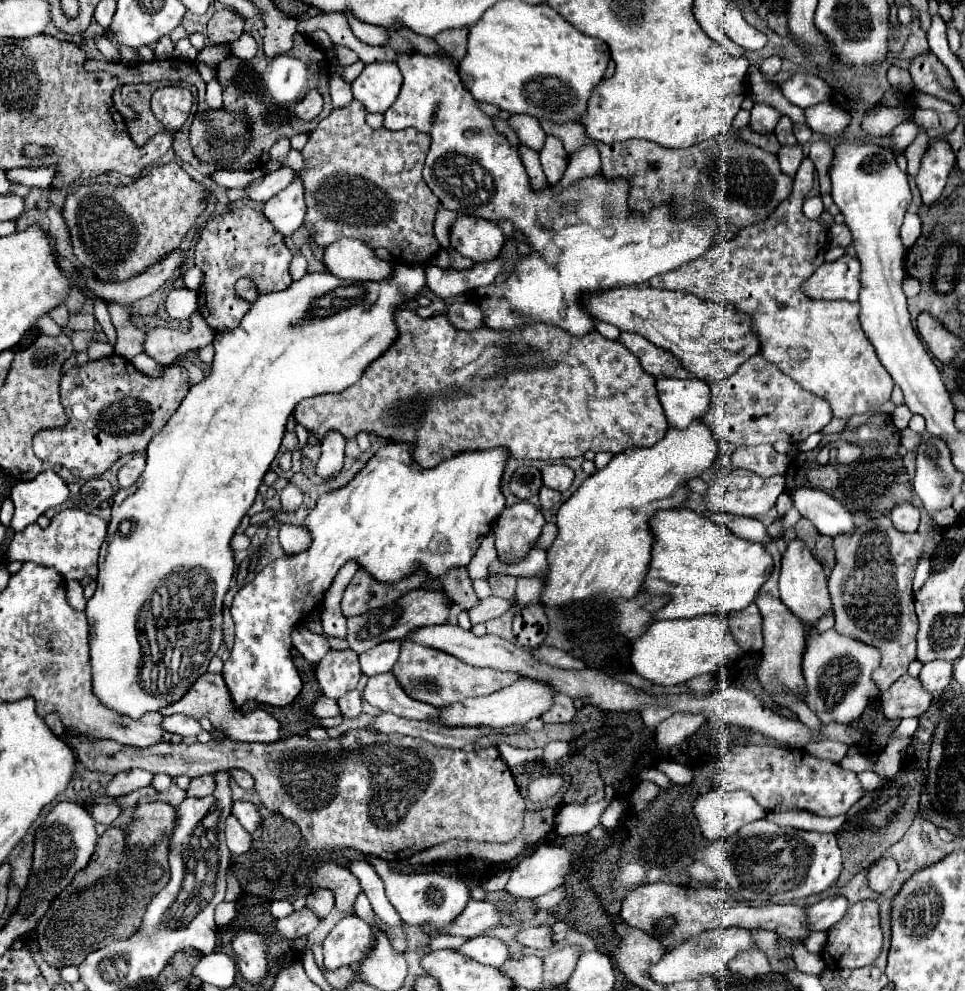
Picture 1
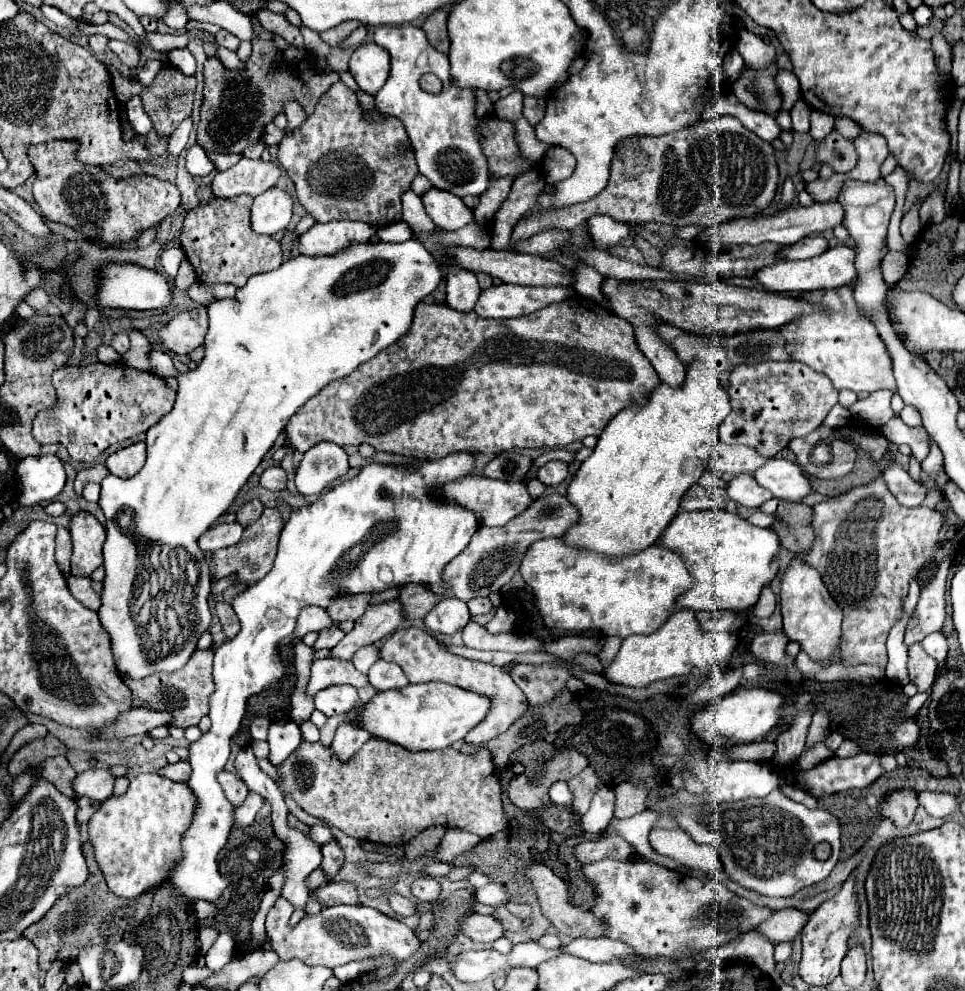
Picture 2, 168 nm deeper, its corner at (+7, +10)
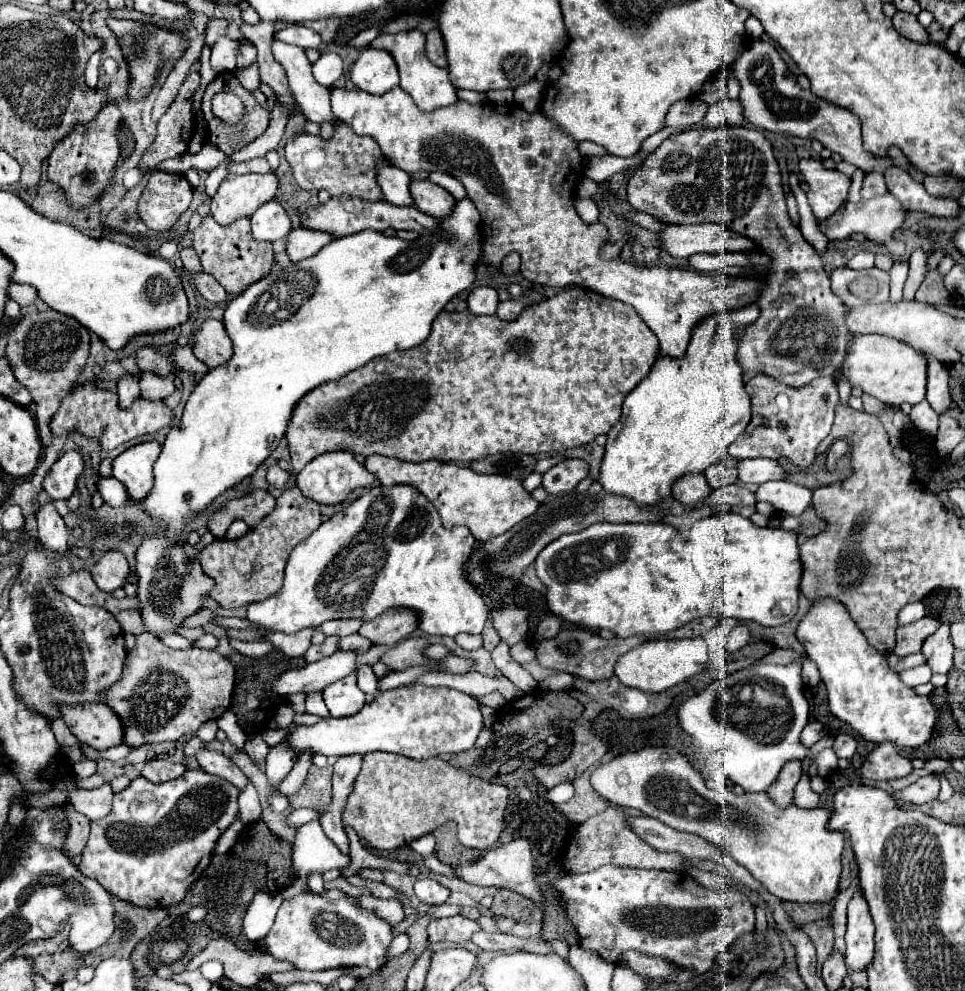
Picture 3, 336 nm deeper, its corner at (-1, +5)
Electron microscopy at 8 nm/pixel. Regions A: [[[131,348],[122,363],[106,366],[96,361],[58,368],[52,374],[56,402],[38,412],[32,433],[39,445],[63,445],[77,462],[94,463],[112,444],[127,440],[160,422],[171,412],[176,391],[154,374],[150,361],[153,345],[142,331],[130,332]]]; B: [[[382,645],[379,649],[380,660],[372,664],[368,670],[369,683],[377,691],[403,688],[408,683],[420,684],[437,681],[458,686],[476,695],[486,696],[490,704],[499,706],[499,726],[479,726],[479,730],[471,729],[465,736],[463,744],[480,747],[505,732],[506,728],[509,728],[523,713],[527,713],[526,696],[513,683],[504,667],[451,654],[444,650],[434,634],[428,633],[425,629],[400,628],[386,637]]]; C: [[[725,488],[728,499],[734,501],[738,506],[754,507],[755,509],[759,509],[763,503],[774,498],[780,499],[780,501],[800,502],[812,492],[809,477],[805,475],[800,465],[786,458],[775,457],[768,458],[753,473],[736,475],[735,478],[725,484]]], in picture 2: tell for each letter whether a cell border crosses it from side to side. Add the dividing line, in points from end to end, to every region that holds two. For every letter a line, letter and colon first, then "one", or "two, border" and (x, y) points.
A: two, border (122, 363), (138, 369), (153, 373)
B: two, border (380, 659), (396, 663), (402, 669), (408, 682)
C: two, border (752, 473), (754, 479), (775, 497)

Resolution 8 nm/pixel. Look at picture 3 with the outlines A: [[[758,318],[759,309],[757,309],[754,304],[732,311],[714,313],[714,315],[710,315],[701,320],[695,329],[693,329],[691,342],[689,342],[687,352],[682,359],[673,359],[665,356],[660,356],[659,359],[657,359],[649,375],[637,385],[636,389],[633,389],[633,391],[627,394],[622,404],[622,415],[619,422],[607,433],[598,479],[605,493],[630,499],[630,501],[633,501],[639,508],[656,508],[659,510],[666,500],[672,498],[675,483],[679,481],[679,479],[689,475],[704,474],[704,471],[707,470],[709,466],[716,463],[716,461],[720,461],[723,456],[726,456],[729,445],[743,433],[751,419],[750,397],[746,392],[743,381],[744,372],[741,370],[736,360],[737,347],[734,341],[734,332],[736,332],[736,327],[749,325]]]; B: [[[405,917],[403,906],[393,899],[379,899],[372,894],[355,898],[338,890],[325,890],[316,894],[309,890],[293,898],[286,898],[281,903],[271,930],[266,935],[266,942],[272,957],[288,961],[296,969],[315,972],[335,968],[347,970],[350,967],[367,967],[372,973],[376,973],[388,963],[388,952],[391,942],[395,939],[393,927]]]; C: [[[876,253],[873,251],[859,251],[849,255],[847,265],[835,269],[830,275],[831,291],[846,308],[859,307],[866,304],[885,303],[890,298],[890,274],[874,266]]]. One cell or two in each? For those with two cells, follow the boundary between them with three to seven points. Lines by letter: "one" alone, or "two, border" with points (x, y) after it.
A: one
B: two, border (355, 899), (367, 910), (370, 910), (393, 926)
C: two, border (873, 266), (859, 270), (844, 267)

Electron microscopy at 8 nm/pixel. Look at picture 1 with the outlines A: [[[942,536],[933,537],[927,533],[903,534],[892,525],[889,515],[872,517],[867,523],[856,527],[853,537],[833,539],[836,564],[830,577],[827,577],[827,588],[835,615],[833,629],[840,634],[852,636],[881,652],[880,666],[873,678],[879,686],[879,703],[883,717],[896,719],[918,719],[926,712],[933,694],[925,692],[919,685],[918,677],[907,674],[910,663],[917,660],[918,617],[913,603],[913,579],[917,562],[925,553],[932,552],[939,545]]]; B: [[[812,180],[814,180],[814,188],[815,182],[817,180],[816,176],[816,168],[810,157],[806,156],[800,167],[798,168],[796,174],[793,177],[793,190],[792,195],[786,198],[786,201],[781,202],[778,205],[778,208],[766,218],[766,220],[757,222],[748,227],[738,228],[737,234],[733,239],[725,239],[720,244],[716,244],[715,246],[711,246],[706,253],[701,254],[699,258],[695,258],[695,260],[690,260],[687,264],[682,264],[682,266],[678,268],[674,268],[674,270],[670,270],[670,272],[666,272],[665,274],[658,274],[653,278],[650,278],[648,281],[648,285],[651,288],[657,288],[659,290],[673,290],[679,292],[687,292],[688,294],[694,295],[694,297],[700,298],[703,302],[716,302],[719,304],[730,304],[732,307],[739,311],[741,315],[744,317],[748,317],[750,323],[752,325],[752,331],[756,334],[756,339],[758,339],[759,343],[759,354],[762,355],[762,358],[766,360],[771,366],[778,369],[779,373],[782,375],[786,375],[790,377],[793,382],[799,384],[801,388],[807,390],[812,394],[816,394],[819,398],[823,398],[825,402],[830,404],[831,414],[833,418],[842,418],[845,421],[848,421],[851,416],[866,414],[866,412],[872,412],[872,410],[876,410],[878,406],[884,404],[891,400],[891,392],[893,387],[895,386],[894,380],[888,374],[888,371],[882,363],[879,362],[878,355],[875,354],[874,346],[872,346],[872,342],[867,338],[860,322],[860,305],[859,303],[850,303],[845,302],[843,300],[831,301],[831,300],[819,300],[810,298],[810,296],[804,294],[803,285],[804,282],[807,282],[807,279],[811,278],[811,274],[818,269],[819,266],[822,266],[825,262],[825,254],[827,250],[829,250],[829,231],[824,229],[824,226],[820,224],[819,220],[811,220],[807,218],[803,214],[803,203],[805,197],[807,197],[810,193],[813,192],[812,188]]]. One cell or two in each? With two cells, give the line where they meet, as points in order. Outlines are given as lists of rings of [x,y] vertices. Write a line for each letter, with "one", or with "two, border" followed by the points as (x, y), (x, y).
A: two, border (906, 673), (892, 683), (879, 691)
B: one

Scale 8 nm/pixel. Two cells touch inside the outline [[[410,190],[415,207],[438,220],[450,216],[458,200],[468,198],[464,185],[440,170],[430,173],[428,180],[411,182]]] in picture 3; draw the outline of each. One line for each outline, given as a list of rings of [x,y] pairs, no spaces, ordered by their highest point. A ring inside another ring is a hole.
[[[440,170],[433,171],[433,173],[429,174],[428,180],[451,193],[455,200],[468,198],[464,185],[455,176],[451,176],[451,173]]]
[[[429,180],[411,182],[410,190],[415,207],[434,219],[450,216],[458,202],[451,193]]]

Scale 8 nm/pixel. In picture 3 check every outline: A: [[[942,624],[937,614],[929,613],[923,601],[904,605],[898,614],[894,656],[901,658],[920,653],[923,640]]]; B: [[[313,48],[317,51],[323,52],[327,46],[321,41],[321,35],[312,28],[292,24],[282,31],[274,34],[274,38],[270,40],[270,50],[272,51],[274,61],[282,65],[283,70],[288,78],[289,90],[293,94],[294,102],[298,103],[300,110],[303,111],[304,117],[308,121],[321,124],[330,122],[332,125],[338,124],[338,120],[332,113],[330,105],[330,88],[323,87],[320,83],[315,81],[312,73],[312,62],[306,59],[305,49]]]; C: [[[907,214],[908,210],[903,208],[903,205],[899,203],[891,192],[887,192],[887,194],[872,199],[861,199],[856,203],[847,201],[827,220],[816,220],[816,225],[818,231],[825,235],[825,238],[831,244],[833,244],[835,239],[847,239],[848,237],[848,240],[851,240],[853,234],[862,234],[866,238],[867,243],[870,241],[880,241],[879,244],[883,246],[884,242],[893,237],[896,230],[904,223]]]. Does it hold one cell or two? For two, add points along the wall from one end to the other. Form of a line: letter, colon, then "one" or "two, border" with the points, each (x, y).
A: two, border (929, 613), (913, 621), (898, 628)
B: two, border (274, 38), (295, 44), (303, 50)
C: one

